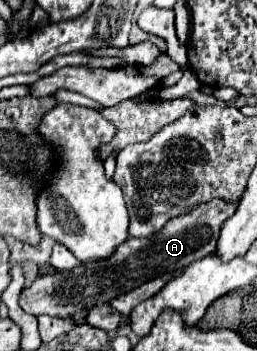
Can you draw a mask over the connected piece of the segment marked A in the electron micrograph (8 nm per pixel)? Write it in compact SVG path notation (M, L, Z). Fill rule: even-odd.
M211 199L211 203L203 203L193 207L187 215L179 215L165 223L165 227L151 237L129 237L123 245L117 247L115 255L107 261L79 265L69 273L55 275L39 275L29 289L21 291L21 307L31 315L55 315L55 317L71 317L81 307L103 305L117 295L123 295L131 289L137 289L149 279L159 275L177 273L187 265L195 263L211 255L217 247L219 229L225 219L235 213L237 205L221 199Z

